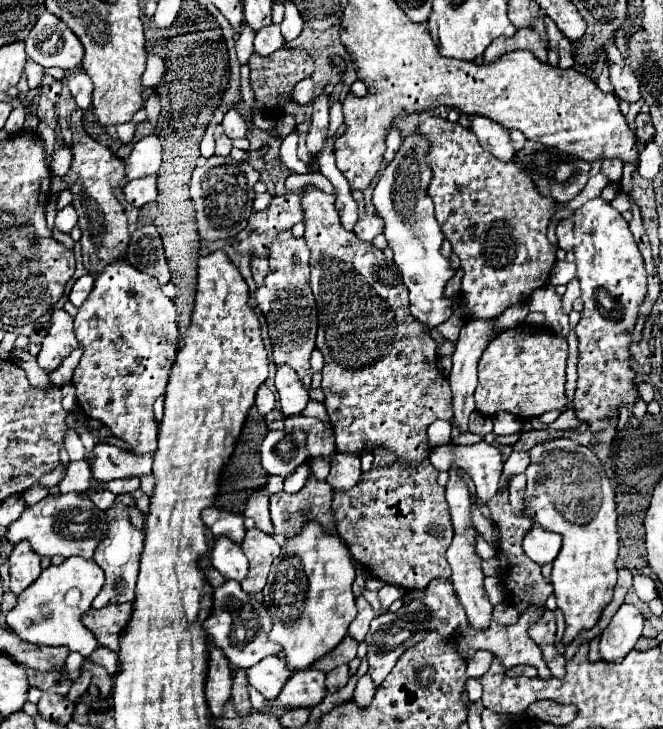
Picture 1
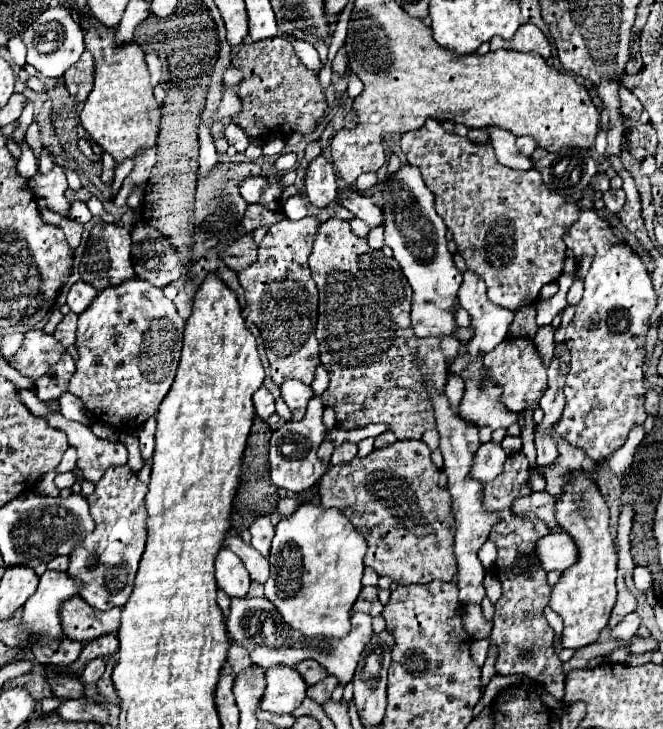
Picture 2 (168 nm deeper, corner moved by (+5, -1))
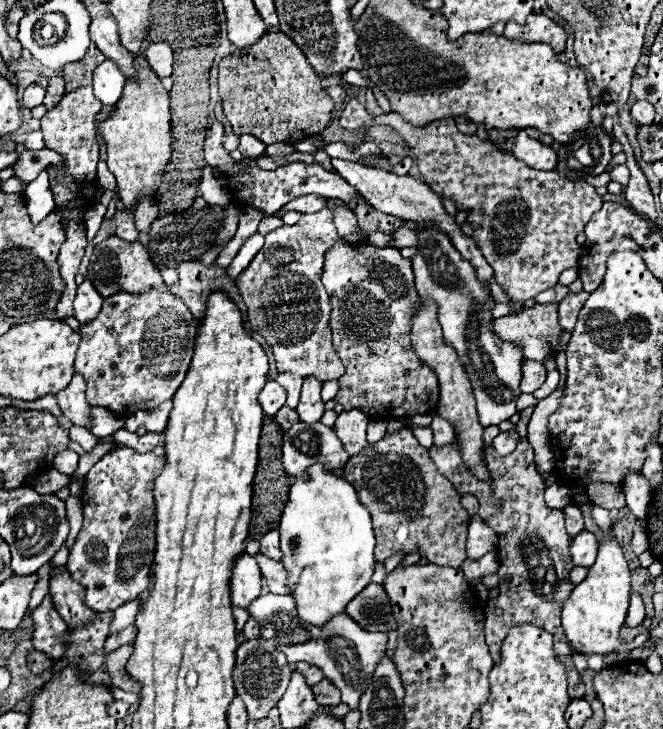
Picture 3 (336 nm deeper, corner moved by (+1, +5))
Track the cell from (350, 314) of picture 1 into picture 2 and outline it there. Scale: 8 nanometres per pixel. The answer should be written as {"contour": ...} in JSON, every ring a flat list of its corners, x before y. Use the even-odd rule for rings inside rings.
{"contour":[[330,218,318,226,314,248,310,254,312,280,320,294,320,316,316,338,320,344,320,360,330,374,330,386,322,394,324,406,336,410,336,426,342,430,364,428,368,424,386,424,398,440,422,438,426,430,436,426,430,404,430,388,438,392,446,384,446,362,436,338,416,338,410,326,412,290,394,258,386,258,382,250,372,250,366,238,358,238,346,220]]}

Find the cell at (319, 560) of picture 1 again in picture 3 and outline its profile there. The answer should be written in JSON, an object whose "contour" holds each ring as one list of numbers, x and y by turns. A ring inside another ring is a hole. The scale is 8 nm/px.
{"contour":[[322,464,310,466,306,478,296,478,280,520,280,550,302,620,322,626,328,618,344,612,346,604,370,584,374,574,370,512,360,504,354,486]]}

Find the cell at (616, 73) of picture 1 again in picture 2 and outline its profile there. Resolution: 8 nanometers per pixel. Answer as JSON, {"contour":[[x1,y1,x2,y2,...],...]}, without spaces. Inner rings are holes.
{"contour":[[620,86,618,94,620,94,620,110,622,110,622,114,632,118,632,120,638,120,638,114,642,110,640,100,626,86]]}

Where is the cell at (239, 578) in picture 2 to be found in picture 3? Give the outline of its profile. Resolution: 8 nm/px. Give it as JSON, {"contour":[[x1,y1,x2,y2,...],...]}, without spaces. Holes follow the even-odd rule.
{"contour":[[242,554,236,560,234,574,232,574,232,580,230,580,232,604,248,610,250,602,254,602,260,596,260,590,262,590,260,580,262,580,262,576,260,576,258,562,252,556]]}

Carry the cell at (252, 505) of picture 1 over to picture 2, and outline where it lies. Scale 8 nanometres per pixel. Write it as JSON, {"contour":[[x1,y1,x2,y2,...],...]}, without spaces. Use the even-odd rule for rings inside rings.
{"contour":[[258,516,252,524,250,524,250,534,252,534,252,546,262,554,268,556,270,554,270,542,274,538,274,526,270,522,270,516]]}

